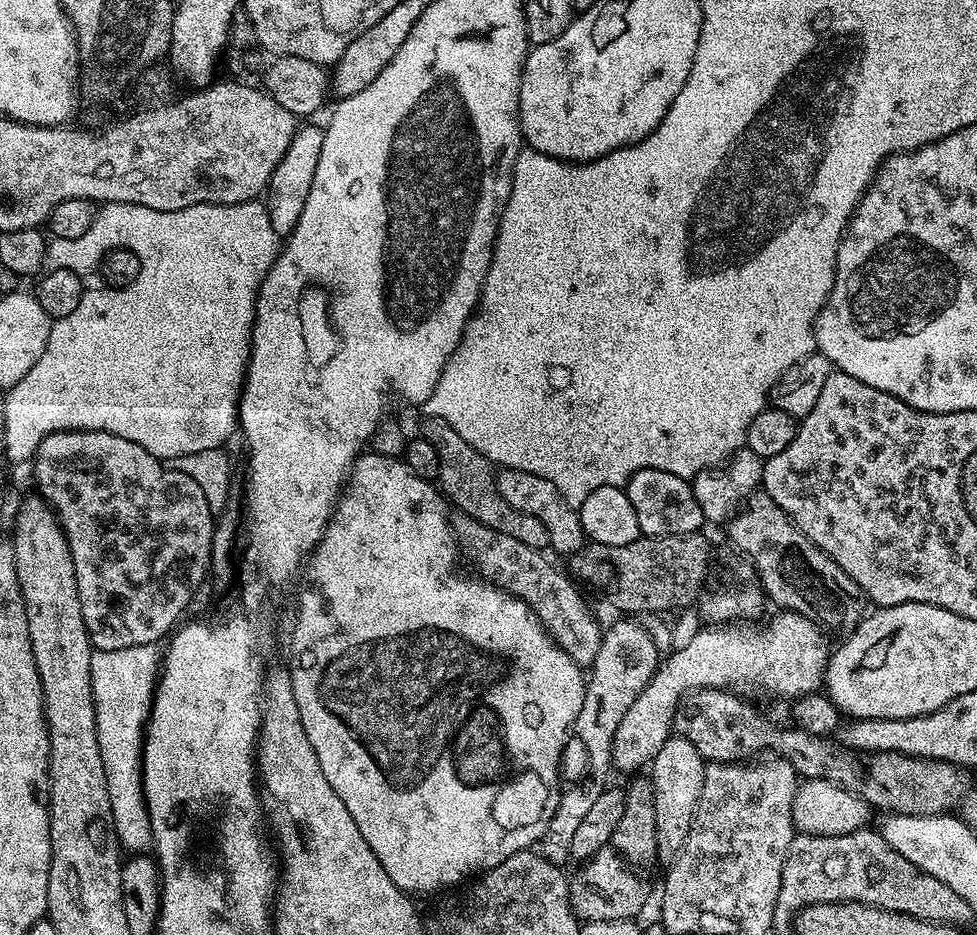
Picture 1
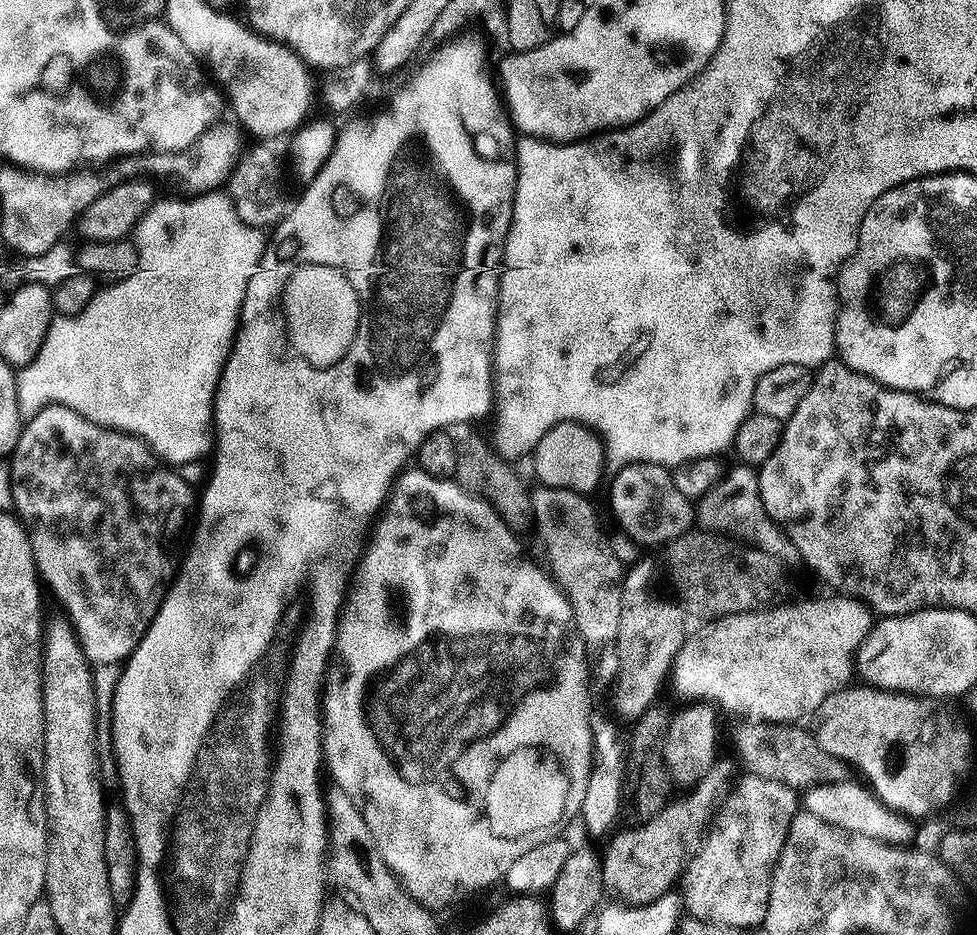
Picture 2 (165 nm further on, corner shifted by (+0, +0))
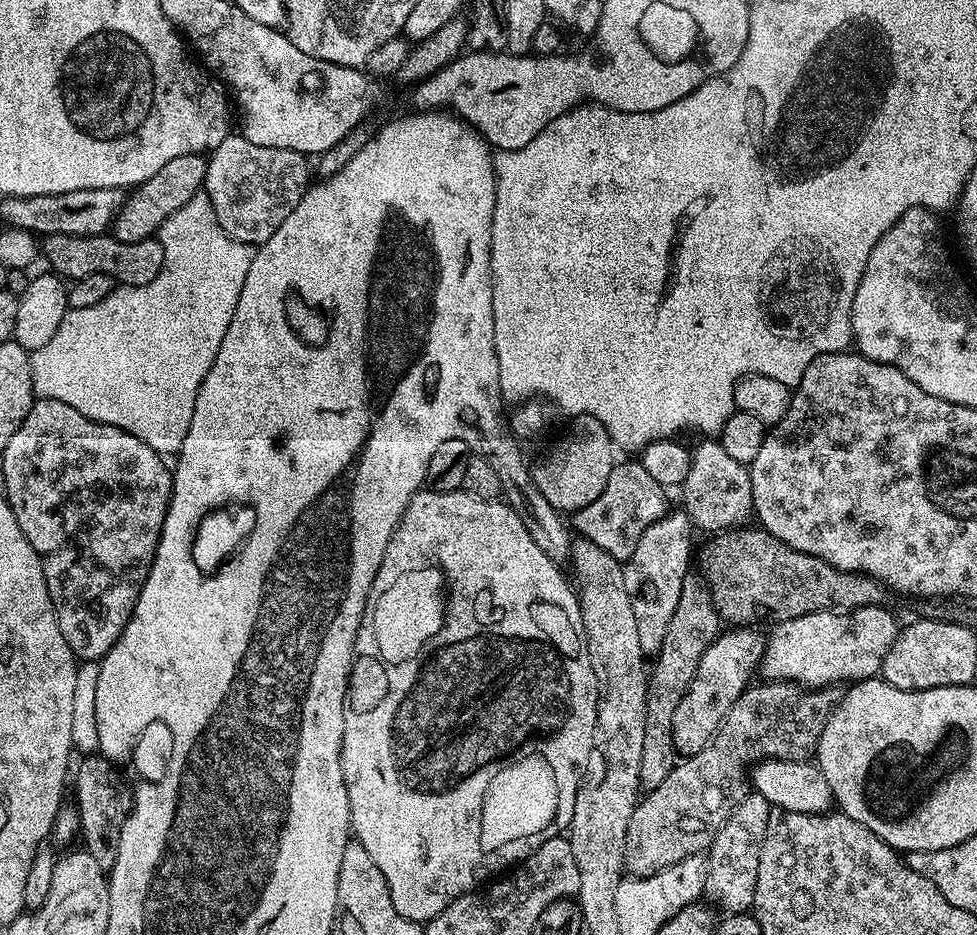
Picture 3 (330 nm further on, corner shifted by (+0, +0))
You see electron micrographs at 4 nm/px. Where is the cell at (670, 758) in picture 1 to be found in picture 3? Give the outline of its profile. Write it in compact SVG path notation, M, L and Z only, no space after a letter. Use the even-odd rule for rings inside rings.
M736 626L731 630L721 631L716 641L702 654L702 662L698 662L696 680L688 688L688 692L678 702L678 710L674 714L674 746L681 757L687 758L698 754L712 740L717 739L720 728L724 724L726 714L735 704L740 703L740 695L749 687L748 672L757 671L763 661L766 640L762 635L751 632L748 626Z

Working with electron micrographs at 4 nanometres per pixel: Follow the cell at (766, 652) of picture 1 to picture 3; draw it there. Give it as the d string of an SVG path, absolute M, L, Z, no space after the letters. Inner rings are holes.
M871 604L865 608L854 608L851 610L833 610L831 612L815 612L814 614L806 614L802 618L794 618L793 620L782 620L775 625L776 628L772 632L772 637L769 635L766 640L766 649L764 651L764 658L762 661L762 672L764 668L765 677L768 680L787 680L794 684L807 686L812 690L820 690L825 686L832 686L828 684L836 684L839 680L848 680L847 682L855 682L857 680L873 679L883 669L884 659L890 650L890 646L894 646L896 636L900 633L901 625L896 624L896 620L887 612L887 607L879 604Z

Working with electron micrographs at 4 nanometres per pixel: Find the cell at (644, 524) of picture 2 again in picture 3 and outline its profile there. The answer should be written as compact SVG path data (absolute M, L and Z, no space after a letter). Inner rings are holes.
M617 463L602 494L584 509L578 509L574 513L577 528L575 531L577 533L580 531L579 535L583 539L594 542L594 546L606 550L614 559L626 562L634 554L634 546L638 546L638 538L646 534L646 526L658 522L658 518L664 516L669 507L664 495L666 495L664 485L650 478L643 463Z

